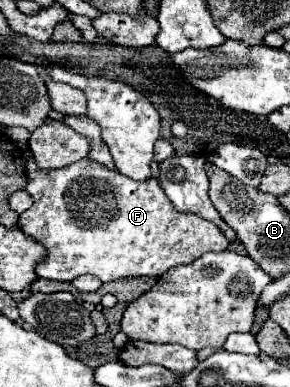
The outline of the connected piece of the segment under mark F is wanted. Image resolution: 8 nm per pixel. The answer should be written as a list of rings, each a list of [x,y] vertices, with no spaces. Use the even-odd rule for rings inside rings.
[[[24,154],[22,166],[26,172],[24,190],[34,198],[34,204],[20,214],[18,228],[48,250],[48,256],[36,268],[40,278],[60,282],[72,282],[82,274],[92,274],[102,282],[132,276],[156,278],[178,264],[194,262],[204,252],[222,252],[228,248],[226,238],[218,226],[214,226],[214,222],[208,222],[198,214],[178,212],[154,178],[146,182],[130,180],[124,174],[112,172],[90,158],[84,158],[66,168],[42,170],[36,166],[32,156]]]

